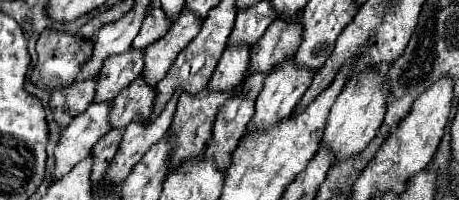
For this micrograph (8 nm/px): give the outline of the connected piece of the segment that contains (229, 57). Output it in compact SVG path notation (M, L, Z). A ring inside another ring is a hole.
M228 44L224 48L224 54L208 82L210 88L218 88L218 90L230 90L232 86L236 86L240 82L240 78L244 78L246 74L246 66L248 66L248 58L250 58L250 48L238 48L238 44Z

